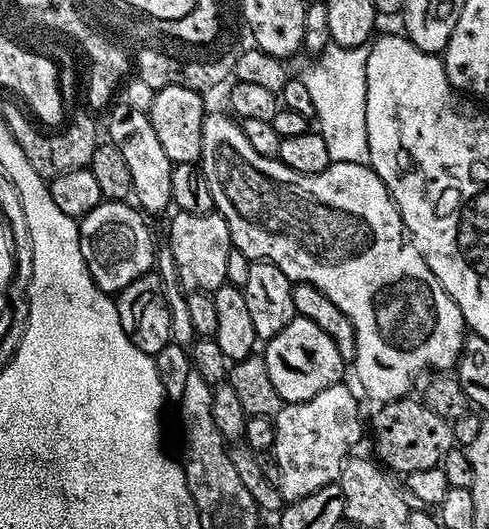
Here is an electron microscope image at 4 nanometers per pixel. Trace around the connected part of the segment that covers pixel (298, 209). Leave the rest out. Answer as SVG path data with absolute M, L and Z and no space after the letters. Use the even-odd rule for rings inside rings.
M224 115L205 117L199 167L210 186L215 211L231 230L234 249L251 262L265 260L279 266L289 280L315 286L347 314L357 339L357 356L351 364L357 367L362 390L376 402L398 400L413 392L413 383L424 372L441 374L456 369L467 335L463 314L431 274L423 254L405 231L387 186L372 168L355 162L330 162L327 170L314 176L299 174L279 159L255 154L240 123L232 115Z

